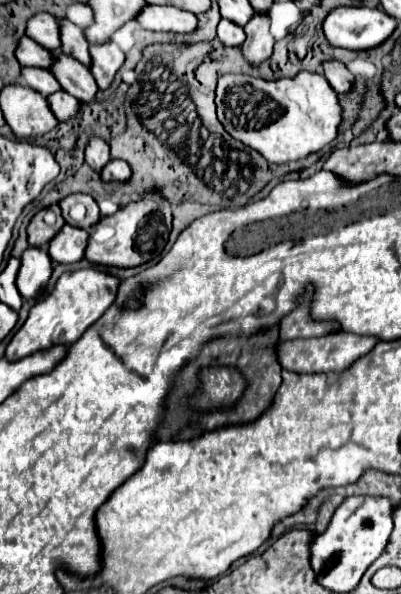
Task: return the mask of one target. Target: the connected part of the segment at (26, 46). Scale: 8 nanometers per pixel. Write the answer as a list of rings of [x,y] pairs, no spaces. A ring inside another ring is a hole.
[[[24,36],[20,38],[20,46],[16,46],[16,58],[22,66],[38,66],[38,68],[50,68],[52,54],[48,54],[44,46],[34,42],[32,38]]]

